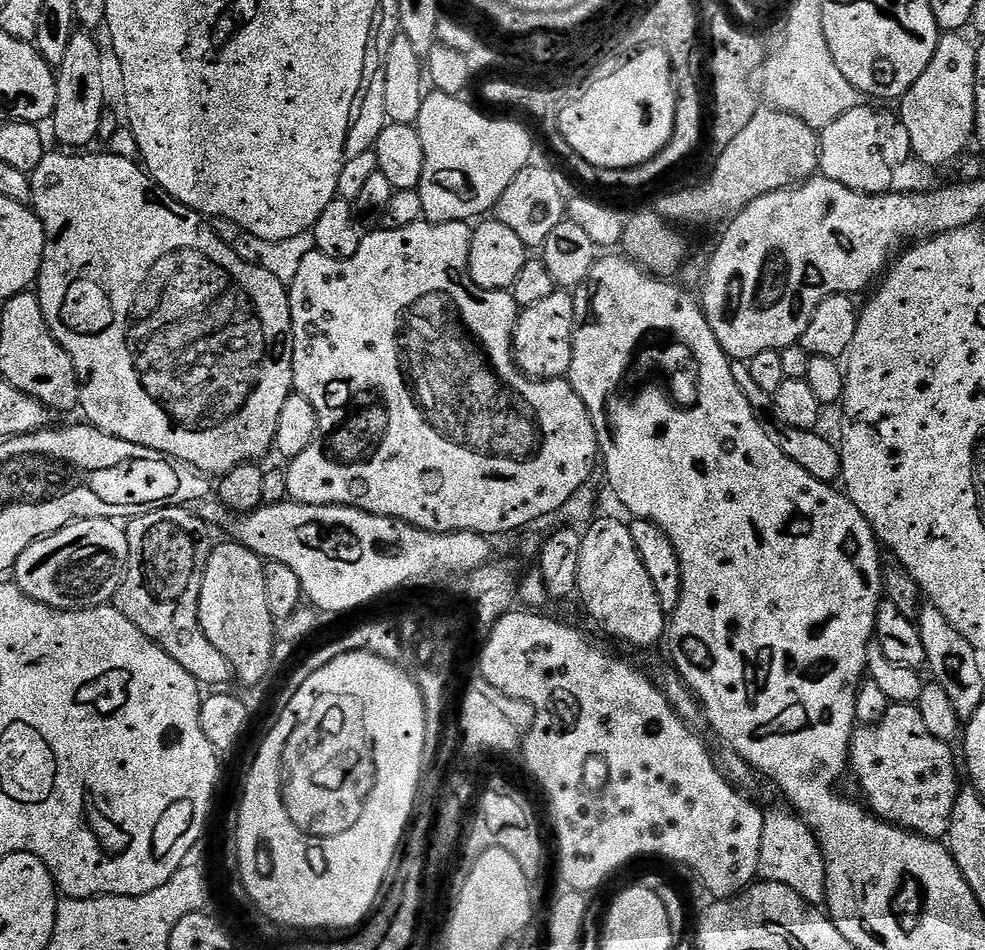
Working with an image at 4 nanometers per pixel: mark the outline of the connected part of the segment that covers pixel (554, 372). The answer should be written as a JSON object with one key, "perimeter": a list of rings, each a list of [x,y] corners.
{"perimeter":[[[556,288],[538,302],[525,305],[517,315],[516,328],[513,332],[513,361],[519,362],[529,377],[543,380],[565,377],[572,364],[573,336],[578,324],[576,320],[576,302],[569,289]]]}

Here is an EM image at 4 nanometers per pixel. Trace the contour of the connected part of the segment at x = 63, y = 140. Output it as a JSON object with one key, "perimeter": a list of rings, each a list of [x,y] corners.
{"perimeter":[[[73,31],[70,38],[70,46],[66,46],[66,55],[58,65],[57,76],[54,76],[54,87],[56,90],[56,109],[52,111],[50,127],[56,135],[57,145],[68,150],[84,150],[88,143],[95,141],[98,136],[98,122],[101,121],[102,110],[106,105],[104,99],[104,56],[96,45],[96,36],[91,31]]]}

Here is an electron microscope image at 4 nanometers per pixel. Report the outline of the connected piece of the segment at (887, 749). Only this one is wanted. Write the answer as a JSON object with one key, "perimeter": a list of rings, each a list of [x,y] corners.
{"perimeter":[[[896,702],[884,712],[884,717],[881,718],[877,724],[868,724],[857,727],[852,733],[852,739],[850,741],[850,772],[851,775],[856,775],[856,780],[860,783],[860,788],[864,791],[863,799],[871,806],[871,809],[878,813],[881,817],[887,818],[889,821],[900,823],[901,825],[907,826],[909,829],[919,832],[923,836],[929,838],[940,838],[943,837],[943,832],[947,830],[948,826],[953,823],[952,811],[955,808],[956,795],[962,788],[962,782],[956,777],[956,760],[958,764],[958,756],[952,753],[952,748],[944,740],[939,740],[934,733],[928,729],[930,726],[929,721],[924,719],[920,713],[919,707],[912,702]]]}

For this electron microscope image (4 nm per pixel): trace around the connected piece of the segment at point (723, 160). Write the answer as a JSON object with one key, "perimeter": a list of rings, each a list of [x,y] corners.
{"perimeter":[[[771,111],[756,112],[754,118],[750,118],[750,126],[746,126],[746,130],[742,130],[742,134],[738,134],[738,138],[730,142],[730,146],[719,149],[720,157],[716,160],[716,169],[700,189],[688,188],[685,192],[672,192],[669,196],[662,197],[660,201],[655,201],[655,209],[672,222],[680,222],[678,220],[685,220],[688,224],[716,224],[719,220],[728,222],[736,213],[750,206],[750,202],[780,188],[791,188],[815,177],[820,167],[821,137],[817,129],[792,112]]]}

